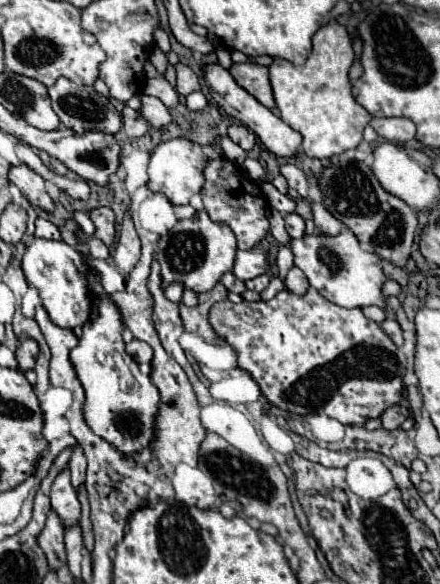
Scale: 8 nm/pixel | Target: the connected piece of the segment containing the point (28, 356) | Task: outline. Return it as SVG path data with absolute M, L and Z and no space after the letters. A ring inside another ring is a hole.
M20 339L20 347L16 351L16 359L18 359L18 369L22 371L28 371L28 369L34 369L36 365L36 357L38 357L38 345L36 341L32 339Z

